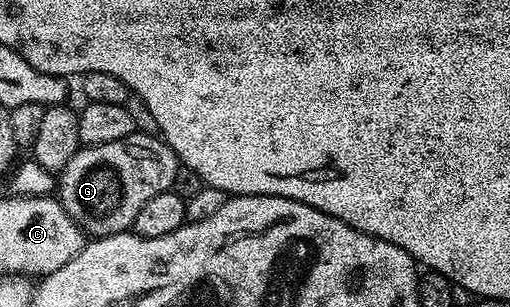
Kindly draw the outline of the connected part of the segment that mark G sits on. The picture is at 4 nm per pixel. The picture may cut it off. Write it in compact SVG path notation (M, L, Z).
M135 133L120 141L108 141L104 145L79 147L77 153L68 161L56 183L56 195L62 207L72 217L77 227L82 228L87 236L103 239L109 235L129 232L136 221L136 213L156 193L171 190L180 164L178 154L161 138Z

